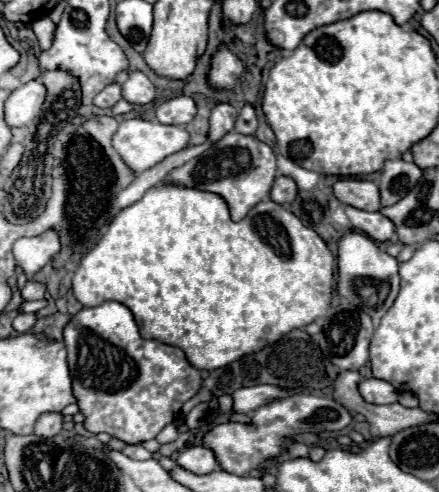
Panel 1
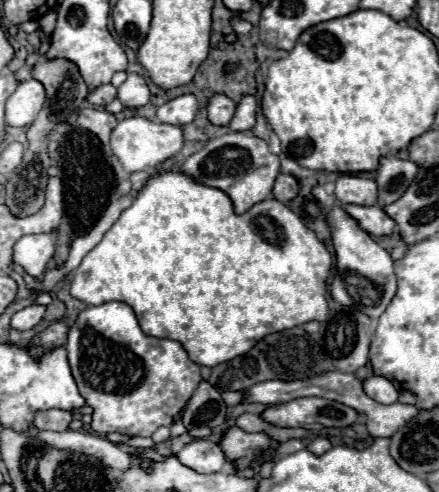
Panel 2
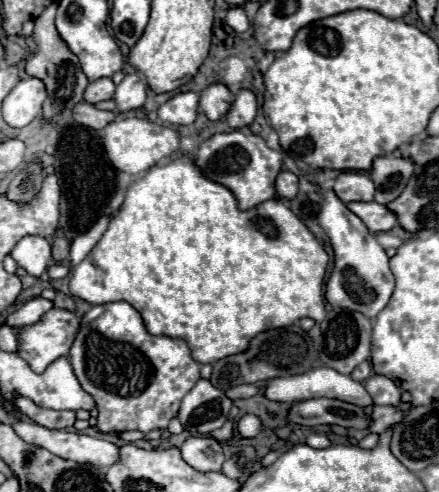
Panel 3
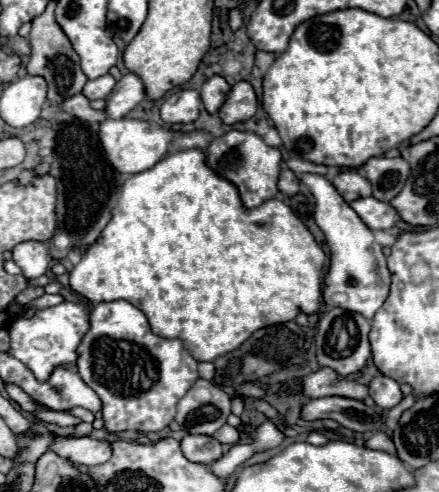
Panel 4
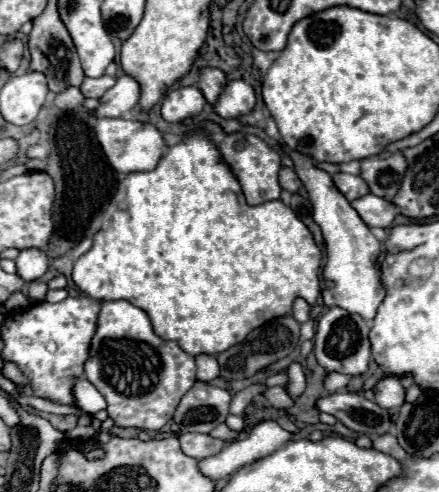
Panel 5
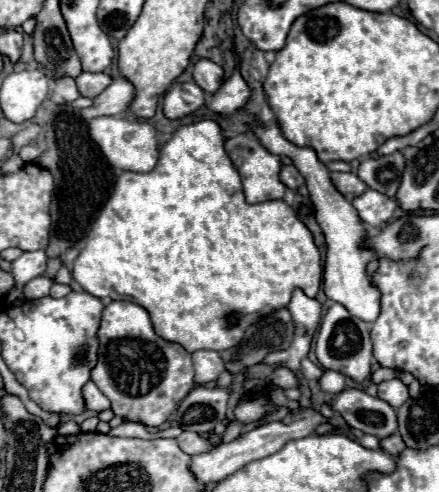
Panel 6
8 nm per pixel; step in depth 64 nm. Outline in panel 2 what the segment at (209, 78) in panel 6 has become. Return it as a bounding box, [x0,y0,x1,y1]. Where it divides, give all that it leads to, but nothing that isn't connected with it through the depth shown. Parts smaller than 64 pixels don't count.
[208,94,236,126]

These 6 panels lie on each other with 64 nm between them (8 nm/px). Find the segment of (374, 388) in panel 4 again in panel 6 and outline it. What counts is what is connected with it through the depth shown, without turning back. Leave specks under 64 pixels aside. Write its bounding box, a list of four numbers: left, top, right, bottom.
[378,378,408,408]

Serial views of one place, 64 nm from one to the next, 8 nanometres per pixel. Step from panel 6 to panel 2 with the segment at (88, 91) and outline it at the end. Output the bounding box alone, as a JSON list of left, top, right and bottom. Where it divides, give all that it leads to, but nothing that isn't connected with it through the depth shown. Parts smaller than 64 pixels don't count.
[88,84,116,106]

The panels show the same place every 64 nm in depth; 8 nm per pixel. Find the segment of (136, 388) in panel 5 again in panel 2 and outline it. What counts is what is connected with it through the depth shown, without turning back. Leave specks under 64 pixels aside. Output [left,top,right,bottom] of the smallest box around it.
[66,302,202,438]

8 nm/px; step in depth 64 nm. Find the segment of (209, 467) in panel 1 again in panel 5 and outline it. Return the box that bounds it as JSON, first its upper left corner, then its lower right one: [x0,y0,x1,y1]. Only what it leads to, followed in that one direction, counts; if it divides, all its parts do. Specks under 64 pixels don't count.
[178,434,224,460]

